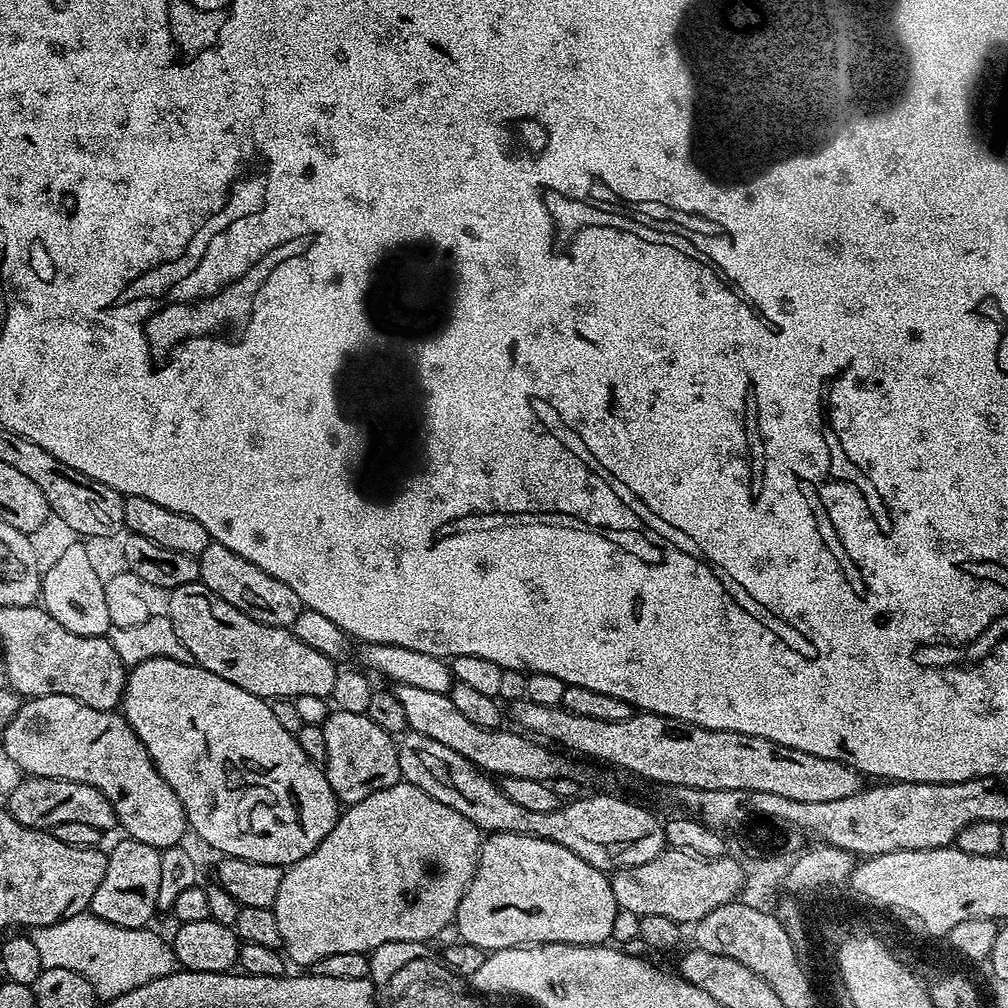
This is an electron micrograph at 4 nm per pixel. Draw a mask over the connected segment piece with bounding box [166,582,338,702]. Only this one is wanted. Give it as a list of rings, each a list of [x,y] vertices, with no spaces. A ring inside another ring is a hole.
[[[199,582],[173,588],[167,596],[166,615],[174,626],[174,634],[178,634],[178,642],[182,642],[189,657],[201,668],[210,670],[210,674],[218,674],[218,678],[226,678],[226,682],[234,682],[234,686],[242,686],[242,690],[250,690],[250,694],[262,696],[269,702],[277,698],[295,698],[302,694],[331,697],[338,671],[337,661],[314,650],[314,646],[306,646],[306,642],[294,635],[291,628],[254,622],[254,618],[242,614],[242,610],[230,606],[230,602],[218,598],[214,590]]]

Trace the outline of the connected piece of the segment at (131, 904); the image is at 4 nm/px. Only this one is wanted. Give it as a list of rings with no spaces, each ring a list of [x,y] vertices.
[[[120,838],[107,853],[106,874],[102,874],[102,882],[98,882],[98,890],[94,890],[94,898],[90,909],[91,915],[108,920],[120,928],[142,928],[151,925],[152,915],[157,915],[158,888],[161,885],[161,849],[146,846],[146,842]]]

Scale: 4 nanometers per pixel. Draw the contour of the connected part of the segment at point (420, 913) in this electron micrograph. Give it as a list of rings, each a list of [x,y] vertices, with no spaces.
[[[407,782],[395,784],[386,790],[378,790],[378,794],[370,794],[370,798],[362,798],[362,802],[347,805],[341,811],[340,819],[330,830],[330,834],[322,838],[319,846],[310,854],[306,854],[306,858],[284,868],[282,887],[278,890],[274,911],[278,918],[280,943],[287,959],[291,963],[293,960],[296,964],[311,966],[317,964],[322,958],[330,958],[330,954],[350,954],[351,952],[371,954],[375,948],[386,942],[435,941],[438,930],[442,930],[442,926],[451,924],[456,919],[458,902],[462,902],[462,894],[466,894],[476,873],[481,843],[482,833],[474,826],[474,822],[470,822],[470,818],[462,818],[458,810],[450,810],[450,806],[442,806],[442,802],[430,798],[426,790],[418,790],[418,786]]]

